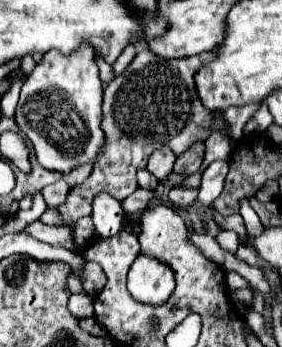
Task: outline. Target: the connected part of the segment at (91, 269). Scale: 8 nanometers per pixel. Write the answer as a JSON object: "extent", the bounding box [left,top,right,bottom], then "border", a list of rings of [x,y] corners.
{"extent":[81,261,105,297],"border":[[[83,261],[83,271],[81,271],[81,279],[83,279],[83,289],[87,295],[95,297],[97,291],[101,291],[101,287],[105,285],[105,273],[97,263],[89,263]]]}

